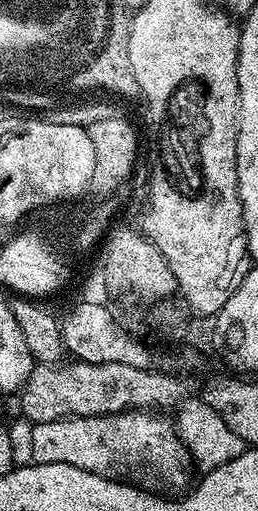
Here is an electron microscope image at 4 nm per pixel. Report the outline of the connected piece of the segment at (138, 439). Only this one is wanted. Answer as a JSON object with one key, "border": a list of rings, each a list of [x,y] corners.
{"border":[[[127,410],[115,414],[97,416],[75,416],[37,423],[32,429],[32,457],[38,464],[69,464],[78,466],[85,472],[115,474],[117,477],[127,477],[127,472],[140,472],[149,468],[156,476],[164,480],[172,480],[184,468],[186,449],[183,440],[174,431],[171,419],[163,420],[163,415],[147,416],[144,410]]]}

